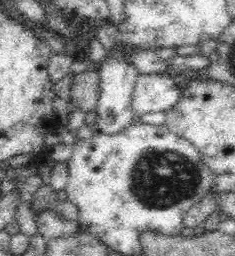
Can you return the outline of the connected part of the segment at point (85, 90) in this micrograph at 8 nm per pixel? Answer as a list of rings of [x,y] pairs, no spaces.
[[[89,70],[77,73],[74,76],[70,91],[70,100],[76,106],[77,110],[83,111],[85,114],[96,112],[100,93],[99,71]]]

